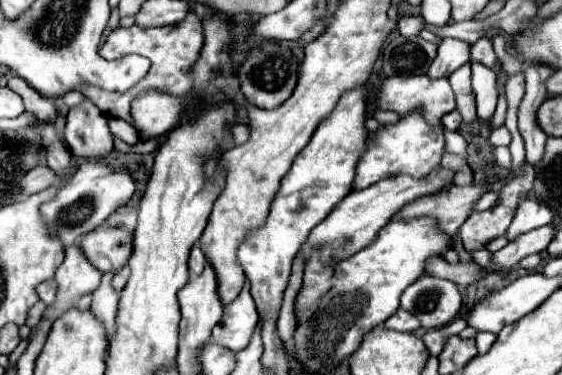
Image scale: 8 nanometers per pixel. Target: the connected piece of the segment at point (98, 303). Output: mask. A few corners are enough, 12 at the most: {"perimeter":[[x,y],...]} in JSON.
{"perimeter":[[103,274],[93,292],[91,312],[105,324],[115,328],[119,294],[111,288],[111,274]]}

